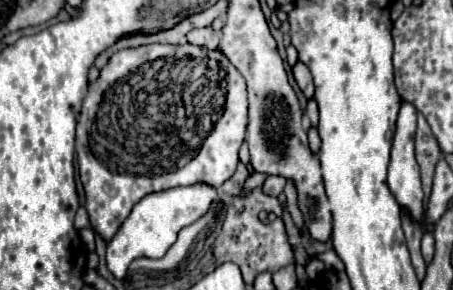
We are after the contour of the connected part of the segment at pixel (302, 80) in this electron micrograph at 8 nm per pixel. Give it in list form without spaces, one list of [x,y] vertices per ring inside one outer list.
[[[298,62],[298,64],[294,66],[292,74],[294,74],[294,78],[296,78],[298,88],[304,92],[304,96],[306,96],[308,100],[312,100],[312,98],[314,98],[314,84],[312,84],[310,70],[308,70],[308,68],[306,68],[302,62]]]

